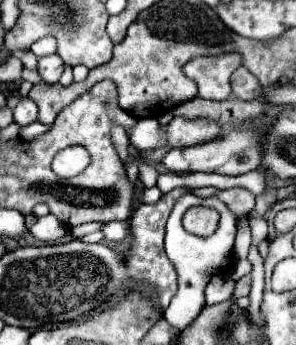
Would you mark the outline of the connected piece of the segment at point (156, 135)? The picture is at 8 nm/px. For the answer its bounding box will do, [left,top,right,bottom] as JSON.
[131,119,167,151]

